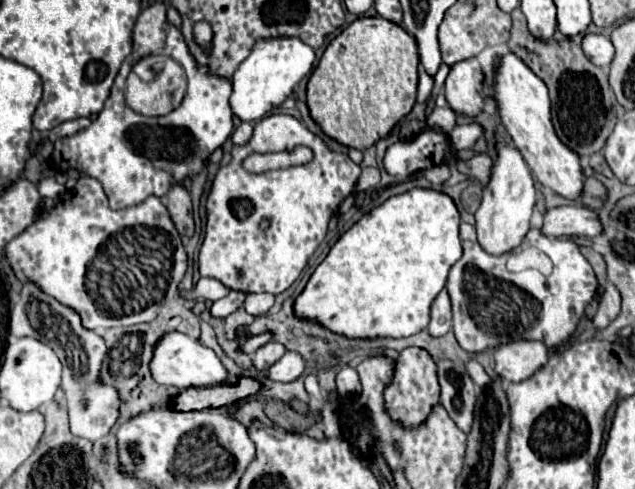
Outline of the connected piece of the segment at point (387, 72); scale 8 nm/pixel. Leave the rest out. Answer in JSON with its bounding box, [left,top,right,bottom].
[307,16,419,150]

